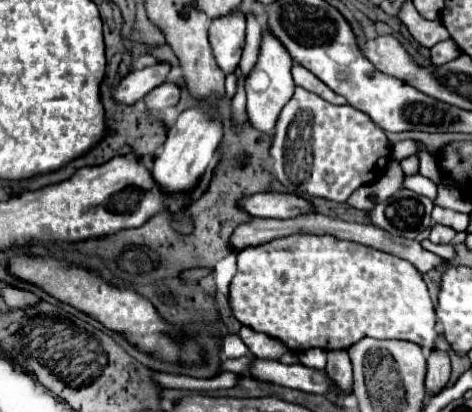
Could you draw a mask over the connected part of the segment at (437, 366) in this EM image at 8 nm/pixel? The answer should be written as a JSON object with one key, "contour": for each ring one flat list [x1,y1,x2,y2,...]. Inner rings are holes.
{"contour":[[442,349,428,351,428,371,426,371,426,387,430,393,438,393,450,379,450,357]]}

